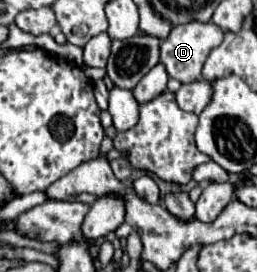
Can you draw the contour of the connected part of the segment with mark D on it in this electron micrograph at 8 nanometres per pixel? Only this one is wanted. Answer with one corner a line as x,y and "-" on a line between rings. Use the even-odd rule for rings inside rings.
191,21
177,25
171,35
161,43
161,61
169,77
191,83
201,79
201,67
211,53
223,41
223,31
213,23

